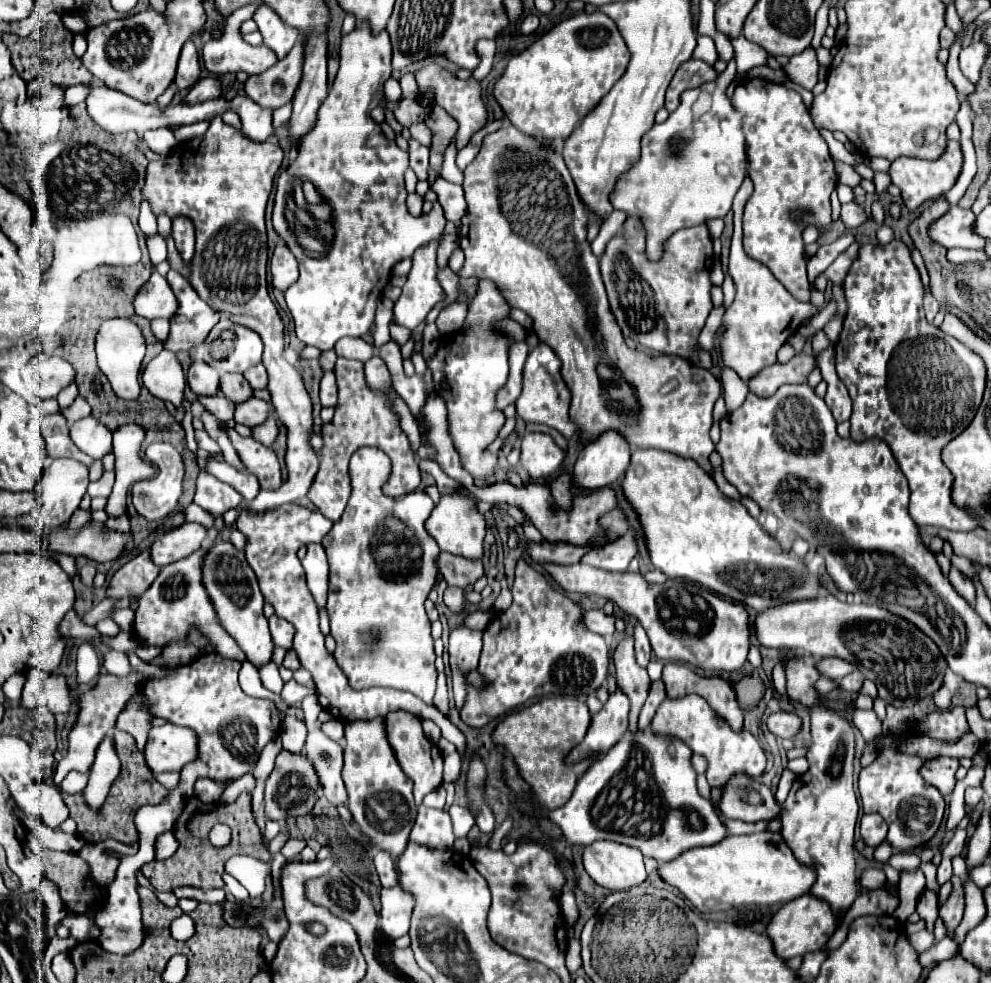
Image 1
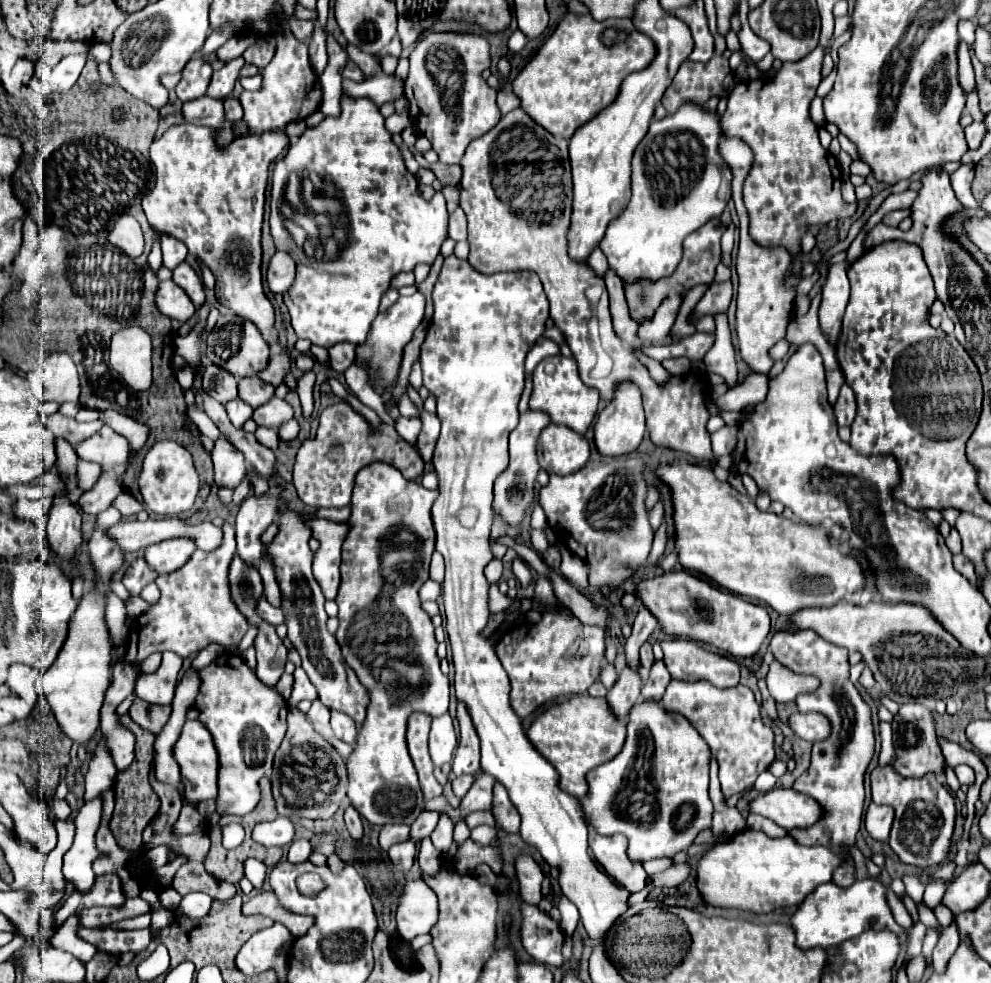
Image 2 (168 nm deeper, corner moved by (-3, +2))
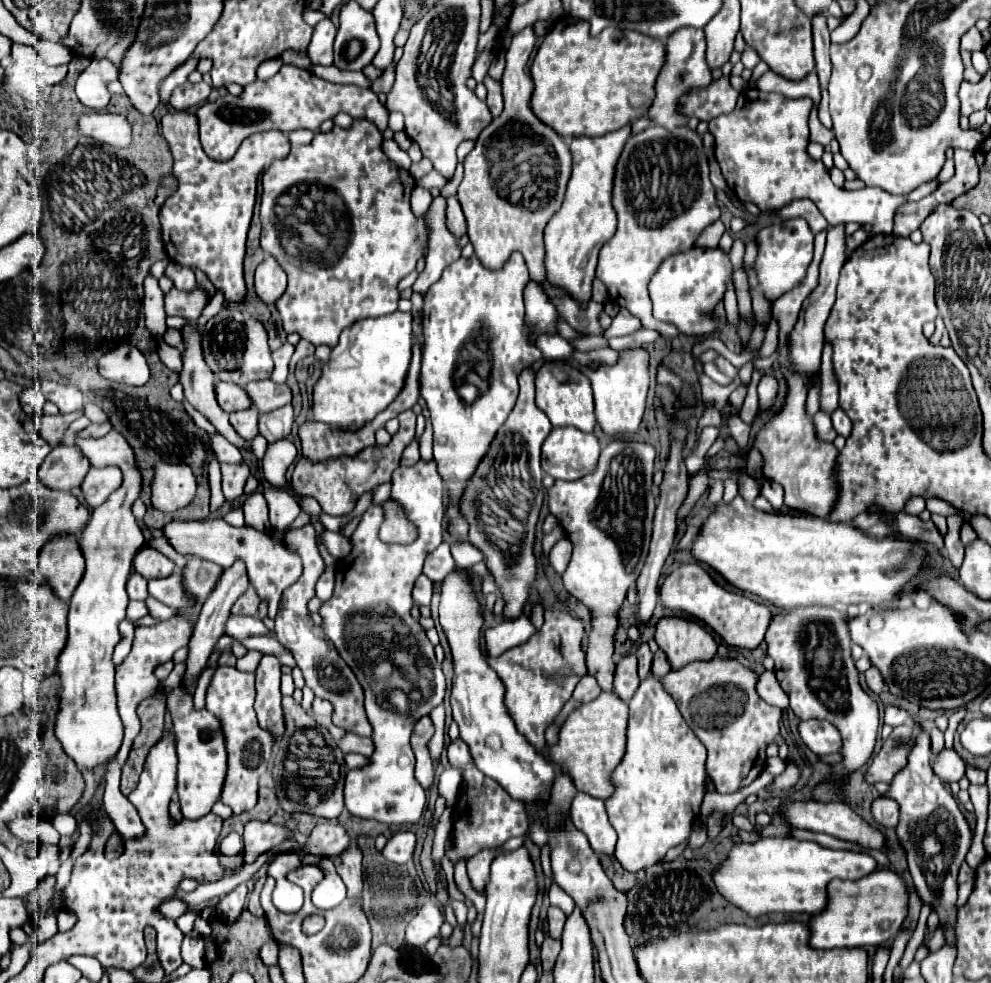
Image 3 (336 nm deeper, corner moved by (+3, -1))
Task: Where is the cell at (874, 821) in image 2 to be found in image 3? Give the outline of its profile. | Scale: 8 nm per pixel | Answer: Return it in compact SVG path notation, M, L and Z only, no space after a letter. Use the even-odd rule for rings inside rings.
M876 798L872 802L872 818L878 826L894 828L898 824L898 804L890 798Z

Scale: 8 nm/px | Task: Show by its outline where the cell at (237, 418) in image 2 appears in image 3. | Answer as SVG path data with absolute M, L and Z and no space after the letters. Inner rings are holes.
M254 408L232 412L230 424L244 440L252 440L258 434L258 412Z

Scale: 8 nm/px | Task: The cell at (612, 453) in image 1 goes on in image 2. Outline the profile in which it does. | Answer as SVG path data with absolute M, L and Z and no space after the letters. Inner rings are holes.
M620 381L614 389L614 397L606 403L606 407L598 413L596 425L594 425L594 441L596 447L602 455L614 457L614 455L624 455L632 453L638 449L642 437L644 437L646 425L644 425L644 407L642 407L642 393L634 383Z

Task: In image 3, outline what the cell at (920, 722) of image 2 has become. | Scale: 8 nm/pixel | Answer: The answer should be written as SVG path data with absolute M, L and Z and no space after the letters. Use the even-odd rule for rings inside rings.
M902 724L892 730L888 738L884 738L882 750L874 756L872 766L866 772L868 784L872 782L886 782L890 784L892 778L908 764L908 756L916 744L914 726Z

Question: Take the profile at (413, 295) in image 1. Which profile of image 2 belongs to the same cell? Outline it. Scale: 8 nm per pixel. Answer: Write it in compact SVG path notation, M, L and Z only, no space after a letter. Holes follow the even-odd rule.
M420 293L412 295L412 297L400 297L388 311L378 313L378 317L374 319L374 325L370 327L370 337L366 337L366 341L362 345L356 345L356 363L364 363L368 369L372 371L372 379L374 375L380 375L380 381L374 383L370 379L370 385L374 387L374 391L378 395L384 393L386 387L390 387L398 375L400 363L402 363L402 353L404 353L404 345L412 339L414 329L420 325L424 315L424 297Z

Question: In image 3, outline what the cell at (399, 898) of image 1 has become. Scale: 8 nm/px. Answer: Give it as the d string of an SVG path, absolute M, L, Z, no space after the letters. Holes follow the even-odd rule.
M426 902L416 908L412 920L406 926L406 942L410 946L424 946L430 938L440 936L440 926L442 926L442 914L438 912L434 902Z

